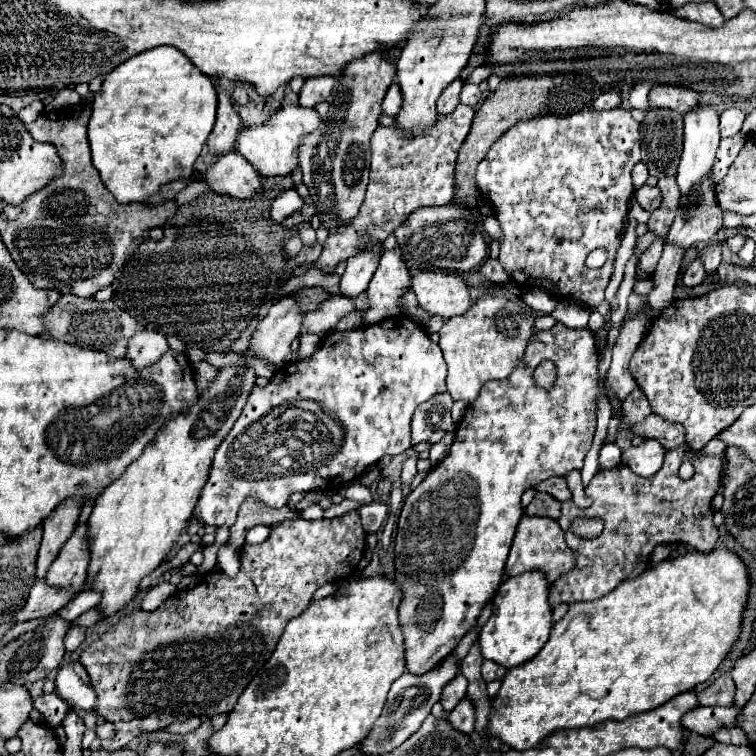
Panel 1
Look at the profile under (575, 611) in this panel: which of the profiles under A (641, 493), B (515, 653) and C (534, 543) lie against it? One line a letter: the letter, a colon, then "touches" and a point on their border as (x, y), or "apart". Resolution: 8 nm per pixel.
A: touches (612, 590)
B: touches (537, 653)
C: apart

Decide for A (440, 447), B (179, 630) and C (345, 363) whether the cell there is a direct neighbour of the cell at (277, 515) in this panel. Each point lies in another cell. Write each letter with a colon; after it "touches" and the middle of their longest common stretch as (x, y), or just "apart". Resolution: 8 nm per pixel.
A: apart
B: touches (280, 522)
C: touches (259, 502)

